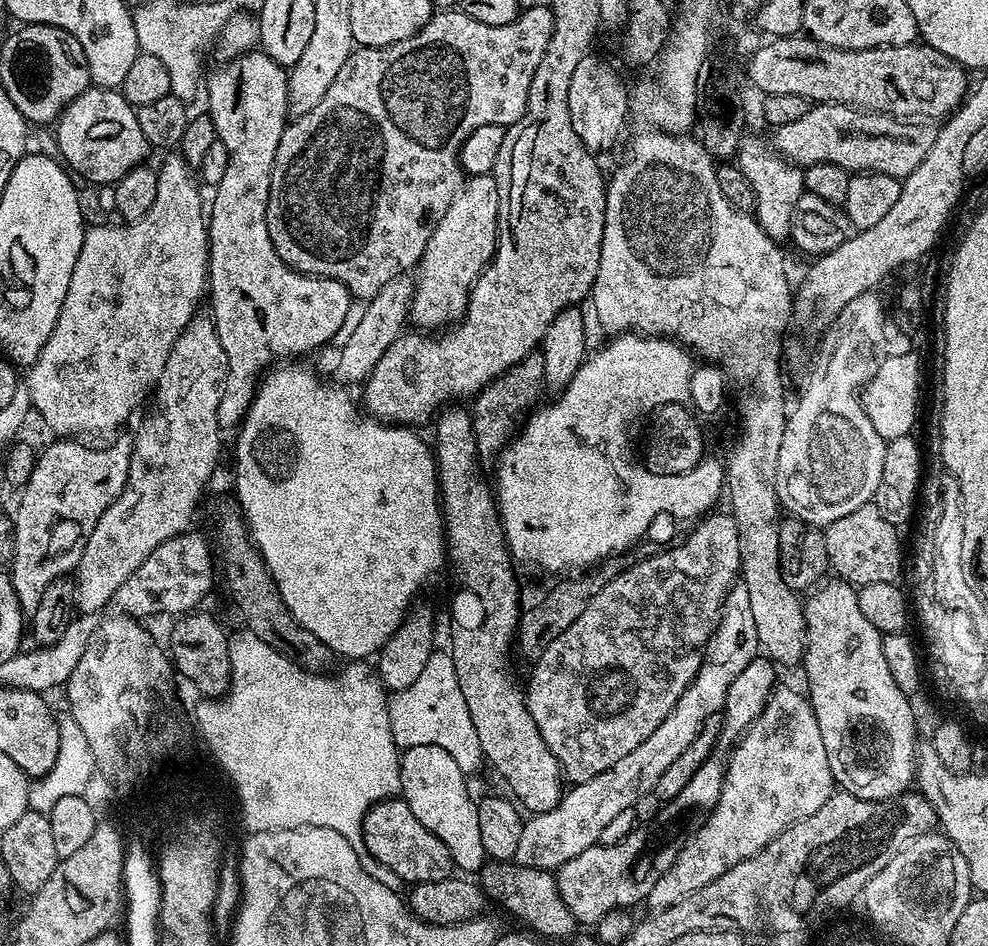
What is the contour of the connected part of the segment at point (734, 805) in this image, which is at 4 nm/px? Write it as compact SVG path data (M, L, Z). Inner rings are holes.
M777 687L764 702L759 716L744 729L732 757L727 757L724 769L724 785L716 803L707 813L704 825L692 836L688 845L681 847L667 872L650 890L647 903L659 910L678 902L681 896L697 892L702 886L714 882L726 870L738 866L746 858L758 854L780 832L787 830L791 824L814 814L814 810L822 810L822 806L834 795L834 781L830 770L830 758L826 758L826 746L822 746L822 730L818 730L818 722L814 718L812 705L803 695L800 696L792 688Z

